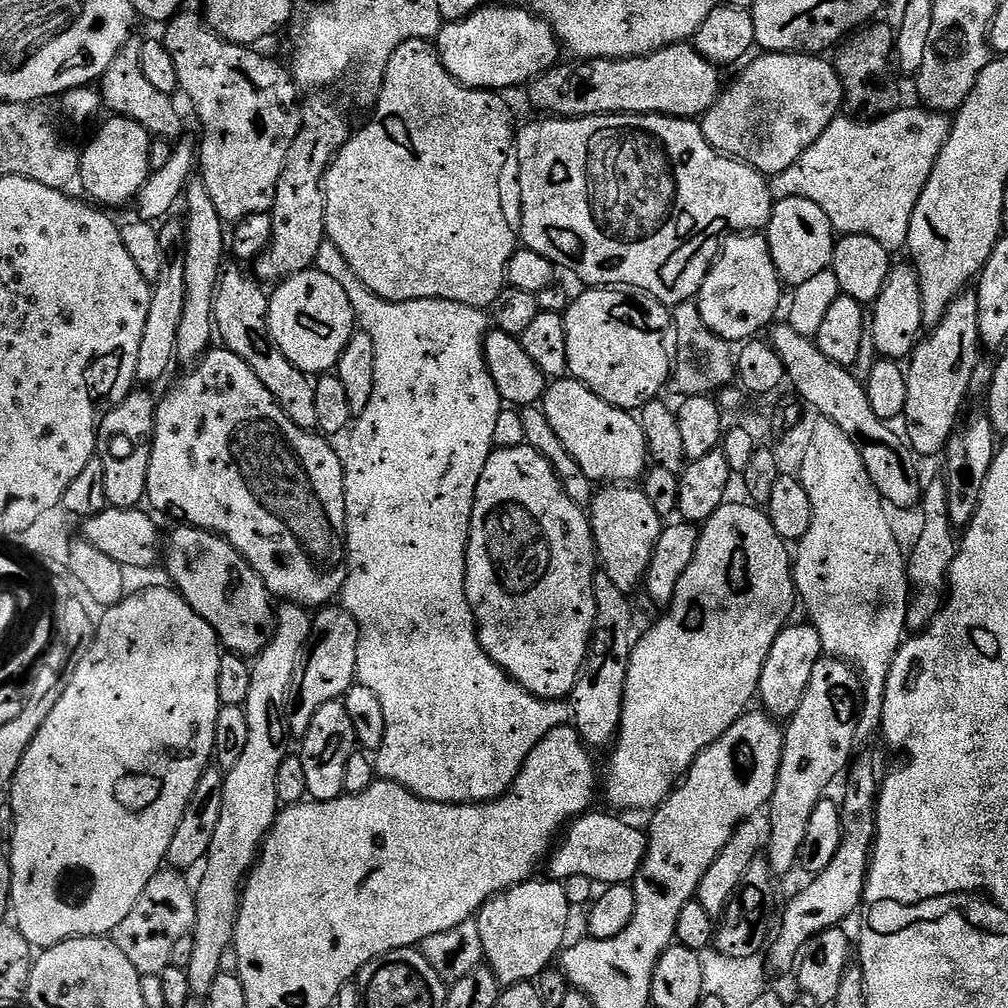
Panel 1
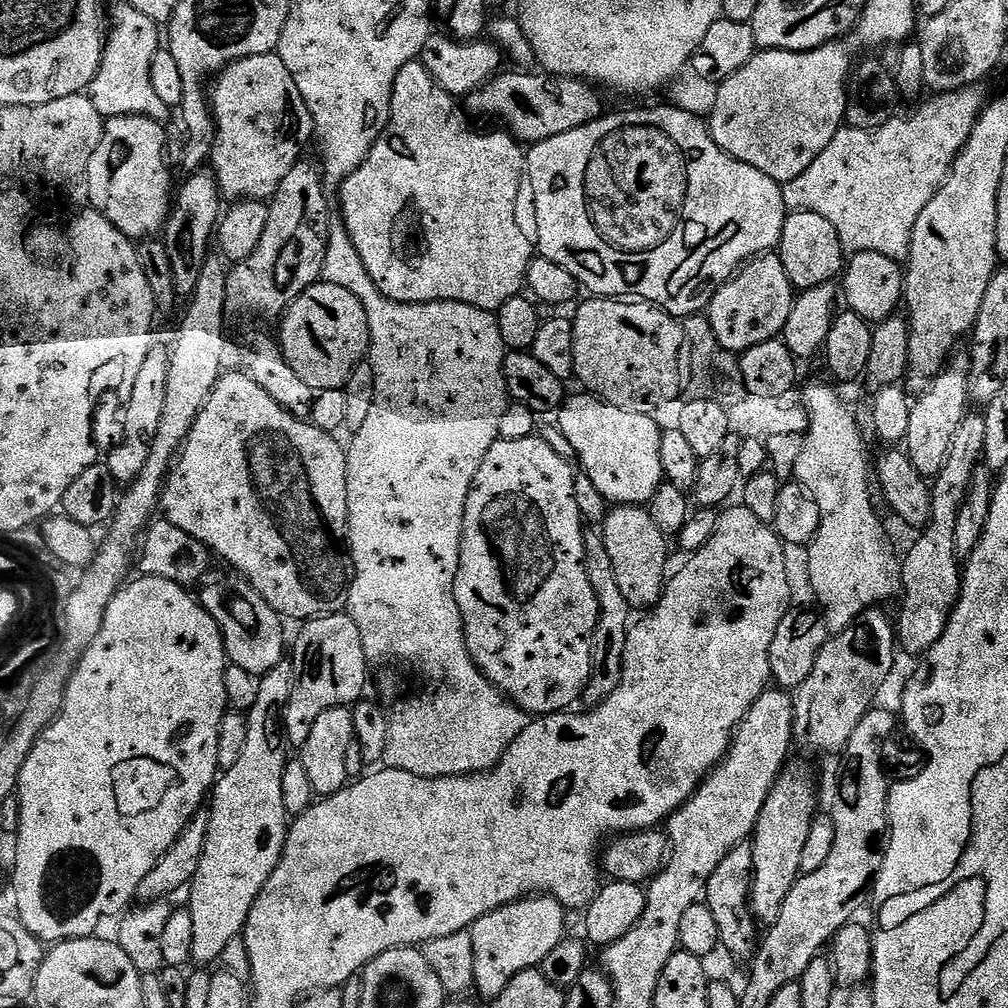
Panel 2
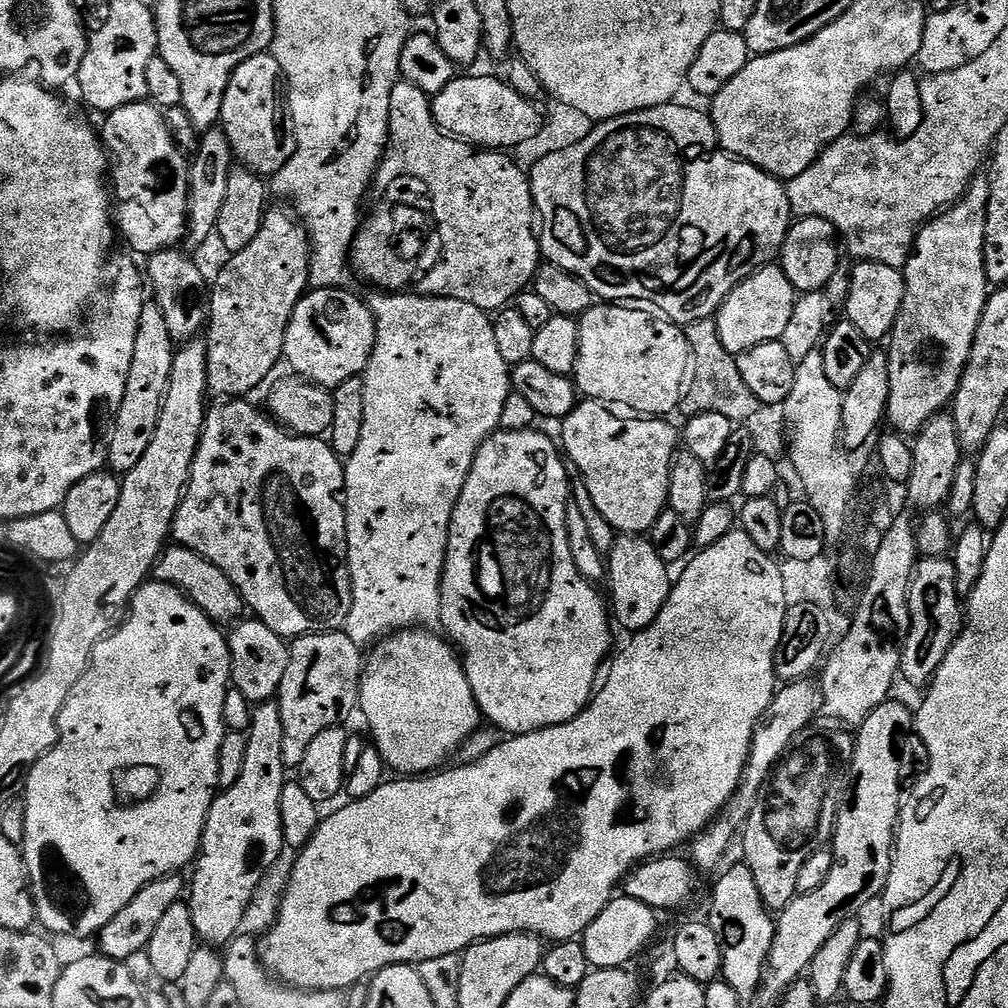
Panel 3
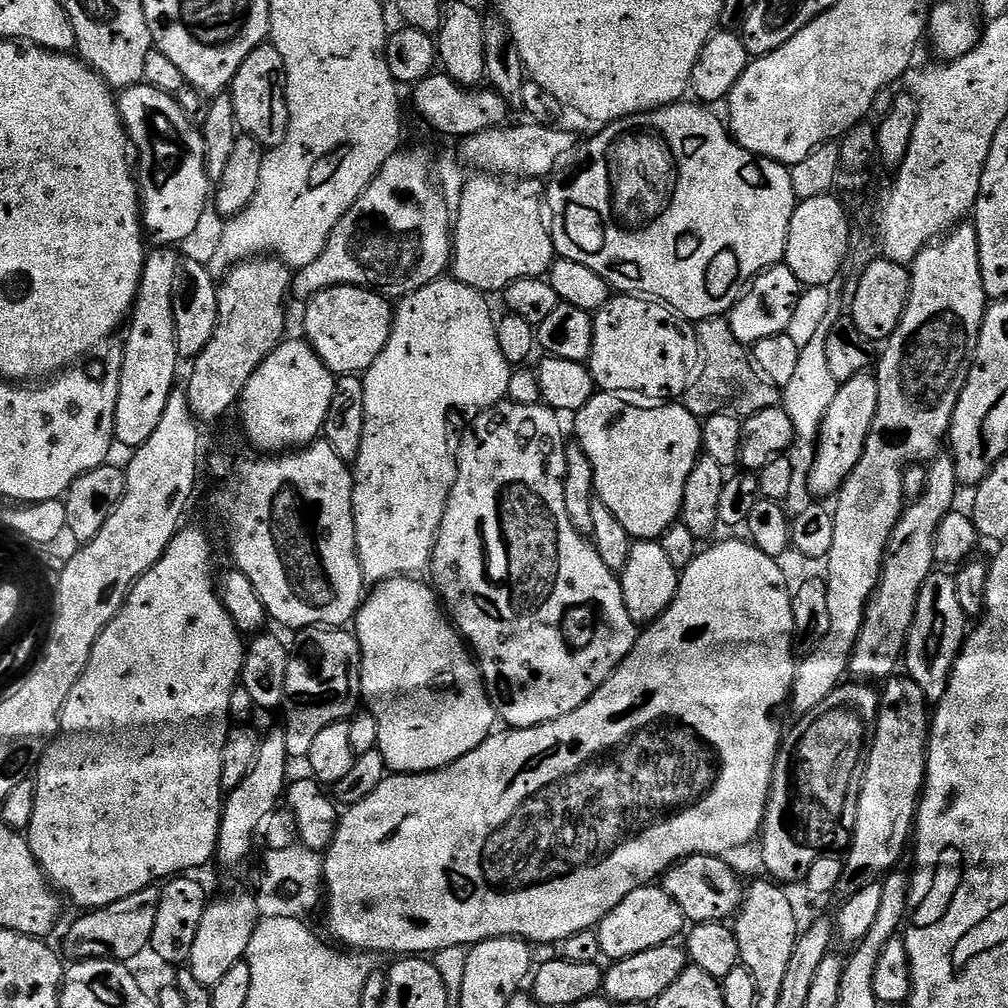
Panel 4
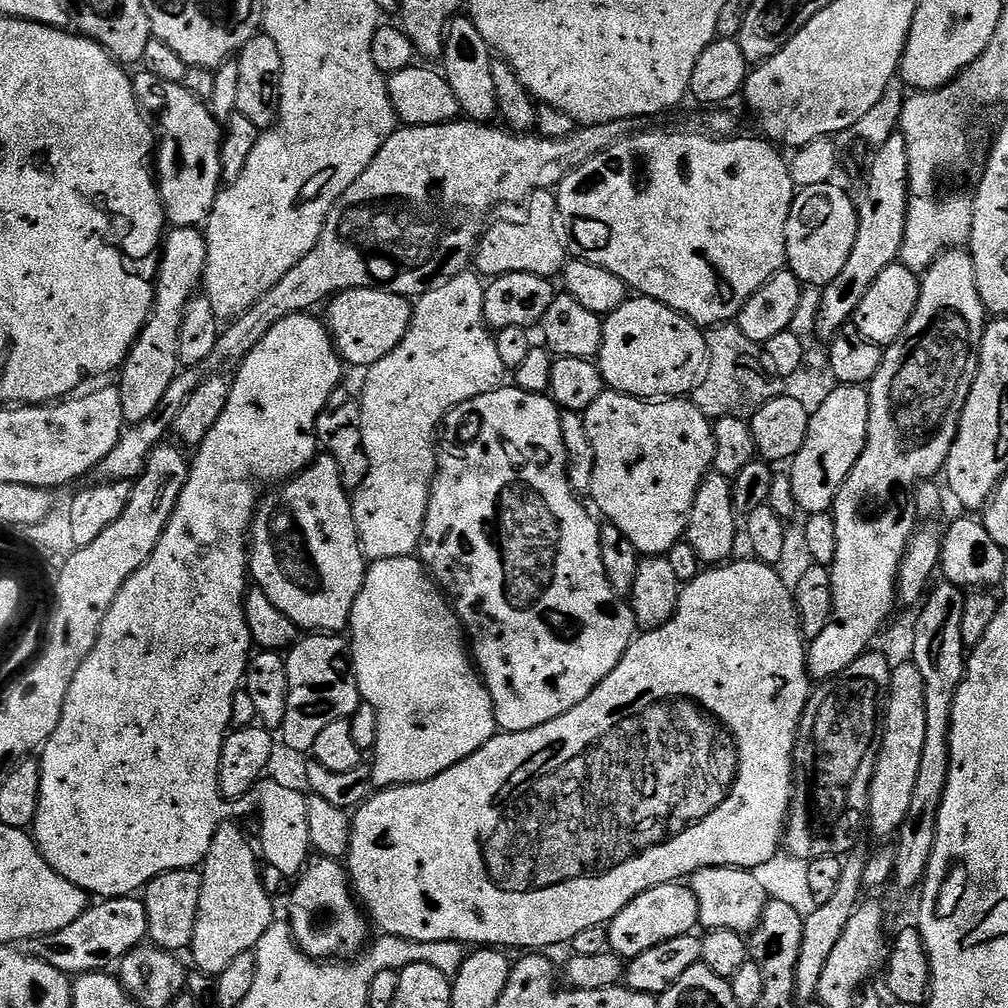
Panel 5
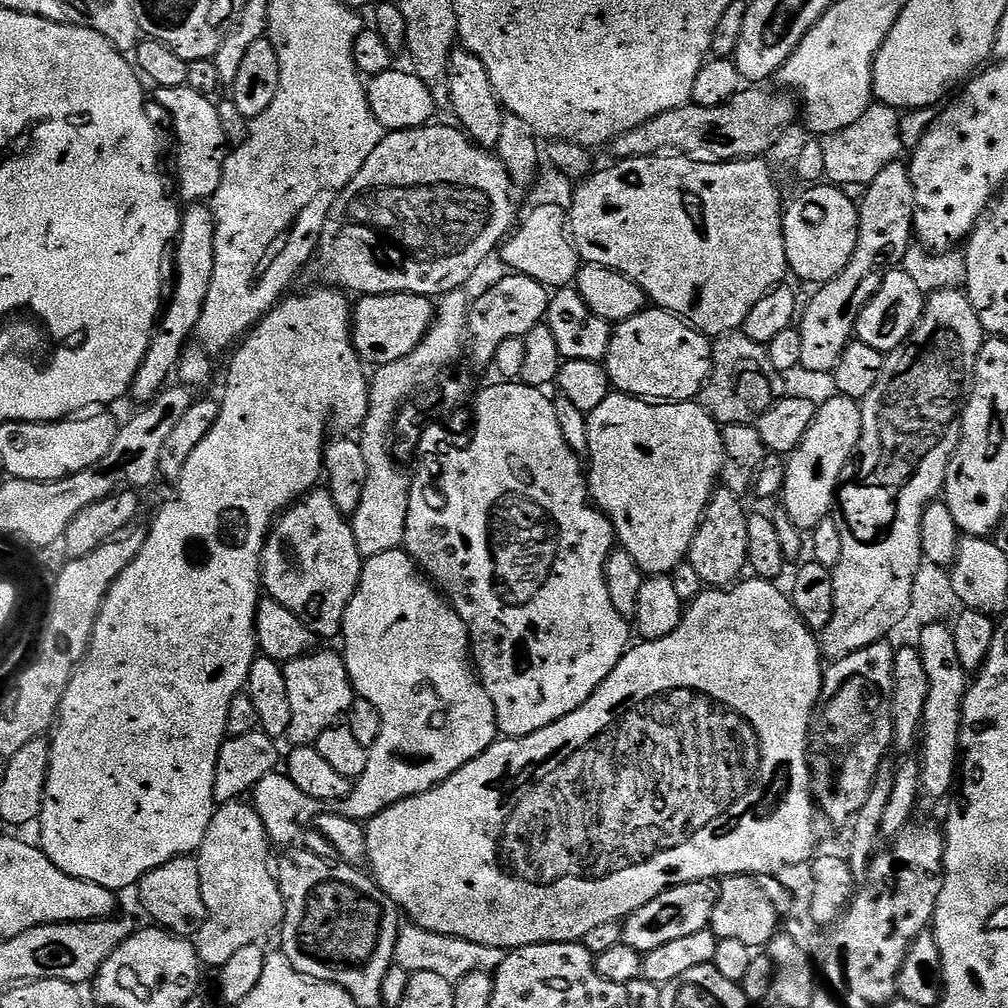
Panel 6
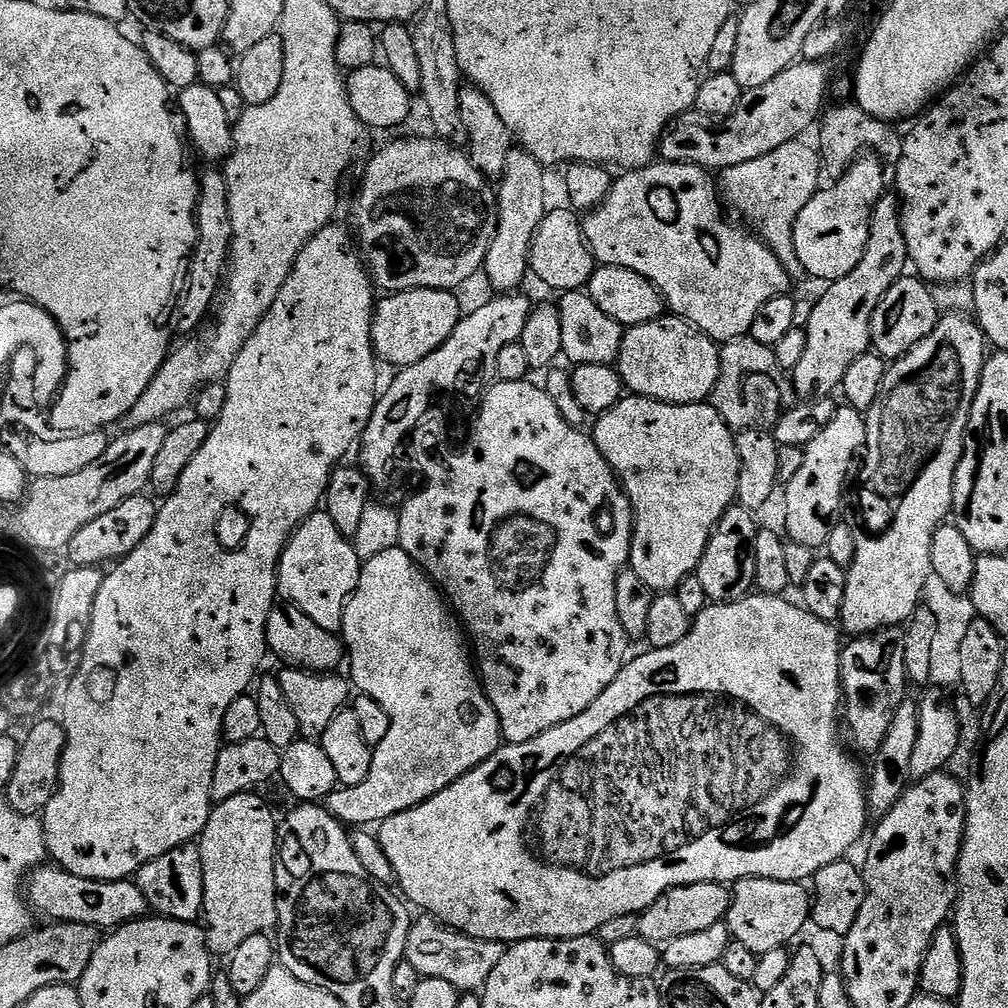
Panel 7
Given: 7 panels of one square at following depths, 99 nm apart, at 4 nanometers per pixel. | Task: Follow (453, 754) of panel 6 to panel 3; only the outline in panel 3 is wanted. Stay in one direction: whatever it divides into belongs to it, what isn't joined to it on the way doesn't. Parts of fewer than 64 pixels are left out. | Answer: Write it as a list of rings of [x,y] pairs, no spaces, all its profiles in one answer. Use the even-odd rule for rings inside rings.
[[[411,626],[383,637],[375,645],[372,657],[367,657],[364,676],[360,679],[359,707],[369,719],[370,734],[376,738],[375,747],[384,756],[385,765],[396,774],[428,774],[439,769],[443,765],[440,763],[455,748],[456,751],[463,749],[465,742],[481,727],[482,709],[465,661],[456,657],[457,649],[443,635],[435,636],[426,629]]]

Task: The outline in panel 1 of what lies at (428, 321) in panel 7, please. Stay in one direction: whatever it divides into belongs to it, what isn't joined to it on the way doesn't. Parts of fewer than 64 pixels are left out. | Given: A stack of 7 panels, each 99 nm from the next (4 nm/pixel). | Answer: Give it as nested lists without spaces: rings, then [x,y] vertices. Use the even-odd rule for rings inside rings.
[[[319,270],[299,272],[289,276],[287,280],[279,281],[268,297],[268,325],[274,342],[290,358],[290,362],[298,370],[309,374],[328,374],[340,363],[342,352],[350,342],[350,338],[358,331],[354,306],[350,306],[350,298],[330,274],[322,274]]]

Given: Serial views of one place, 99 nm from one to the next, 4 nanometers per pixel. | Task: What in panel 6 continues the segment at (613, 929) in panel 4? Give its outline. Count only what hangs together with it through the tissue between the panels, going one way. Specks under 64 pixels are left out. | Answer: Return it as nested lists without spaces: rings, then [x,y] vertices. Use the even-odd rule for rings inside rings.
[[[708,882],[680,884],[677,888],[670,888],[623,921],[622,942],[635,952],[643,954],[650,950],[658,950],[658,946],[666,946],[666,942],[674,942],[678,938],[690,938],[692,934],[705,931],[712,923],[717,895],[717,889]]]

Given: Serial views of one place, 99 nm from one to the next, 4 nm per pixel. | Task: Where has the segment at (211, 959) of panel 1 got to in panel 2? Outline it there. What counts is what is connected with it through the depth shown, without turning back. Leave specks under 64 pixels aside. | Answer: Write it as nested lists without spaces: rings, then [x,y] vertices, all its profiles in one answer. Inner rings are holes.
[[[288,662],[274,666],[274,670],[262,677],[258,702],[254,702],[251,712],[247,713],[248,733],[242,758],[238,758],[238,763],[217,779],[211,793],[204,857],[198,866],[198,874],[191,882],[192,897],[186,904],[187,911],[194,918],[192,958],[197,965],[208,966],[204,964],[212,964],[215,960],[217,963],[230,942],[242,936],[254,902],[262,894],[266,882],[270,882],[284,853],[290,827],[290,817],[282,802],[282,774],[290,759],[288,733],[284,731],[284,711],[288,708],[295,681],[296,669]]]

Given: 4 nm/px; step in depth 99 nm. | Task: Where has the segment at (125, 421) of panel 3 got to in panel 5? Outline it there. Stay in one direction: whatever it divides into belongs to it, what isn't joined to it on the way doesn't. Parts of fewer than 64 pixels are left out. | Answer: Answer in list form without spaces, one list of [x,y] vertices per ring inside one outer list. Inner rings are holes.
[[[197,228],[171,229],[164,238],[160,250],[158,274],[154,276],[154,295],[152,297],[152,313],[144,323],[144,328],[136,339],[136,345],[128,352],[128,358],[119,369],[118,387],[122,398],[122,414],[129,425],[139,426],[143,420],[150,418],[162,402],[162,394],[170,390],[170,382],[178,374],[178,330],[182,330],[182,318],[189,301],[203,281],[207,244],[203,233]]]

